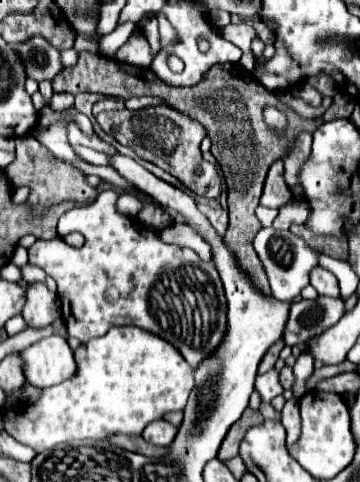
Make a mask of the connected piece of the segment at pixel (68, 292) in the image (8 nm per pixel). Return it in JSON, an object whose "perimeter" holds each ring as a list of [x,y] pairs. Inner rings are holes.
{"perimeter":[[[101,192],[91,206],[65,212],[57,224],[59,236],[51,240],[37,240],[29,248],[29,262],[43,268],[47,276],[55,278],[63,322],[69,336],[77,338],[81,344],[89,342],[91,338],[103,336],[111,326],[131,324],[175,344],[183,358],[195,368],[197,362],[201,362],[201,358],[207,358],[215,350],[217,342],[221,342],[221,334],[225,334],[223,320],[217,322],[217,330],[209,334],[209,338],[175,334],[173,330],[165,330],[159,318],[153,314],[149,306],[149,292],[167,268],[179,268],[183,264],[195,264],[203,268],[211,276],[213,284],[221,286],[217,268],[201,262],[201,258],[193,250],[181,248],[177,244],[167,244],[157,236],[157,232],[147,230],[131,217],[121,216],[115,210],[115,200],[117,194]],[[72,232],[83,232],[85,244],[81,248],[73,248],[61,238]]]}

